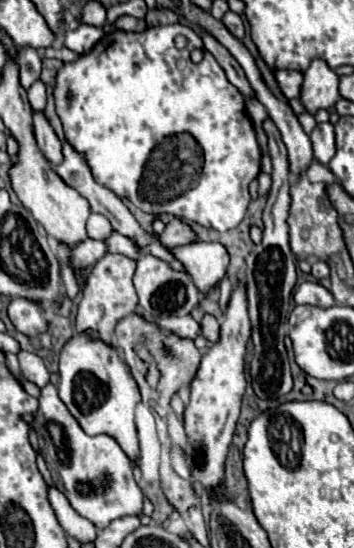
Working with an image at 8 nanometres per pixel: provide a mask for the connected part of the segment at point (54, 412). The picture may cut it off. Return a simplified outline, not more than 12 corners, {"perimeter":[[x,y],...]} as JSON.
{"perimeter":[[42,388],[34,418],[54,486],[98,530],[144,496],[114,438],[88,436]]}

